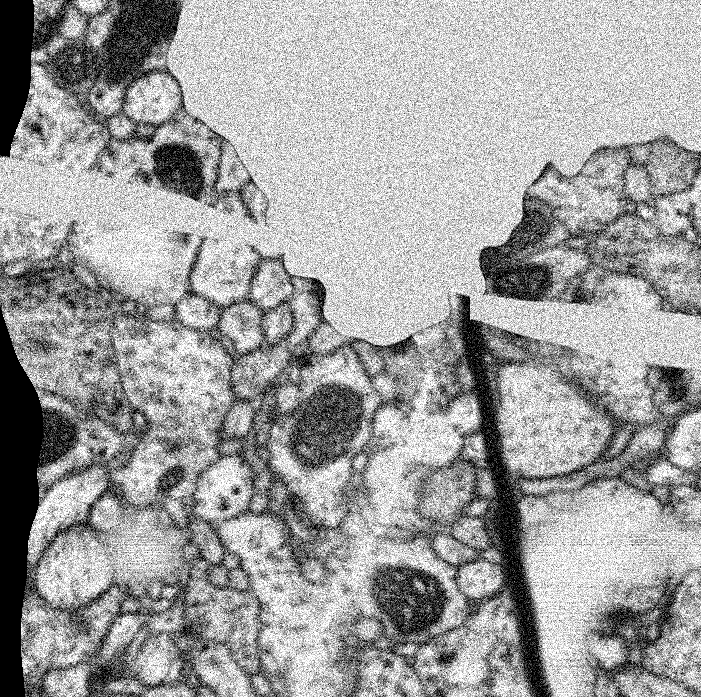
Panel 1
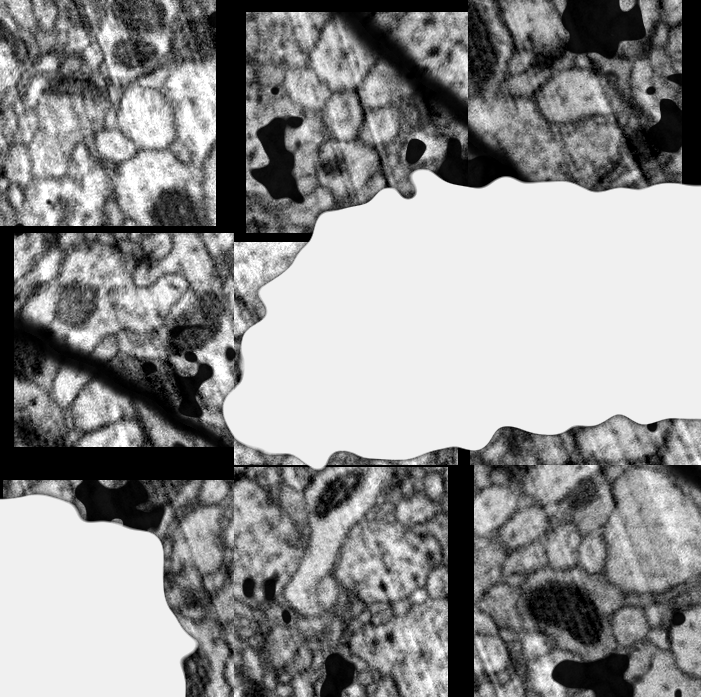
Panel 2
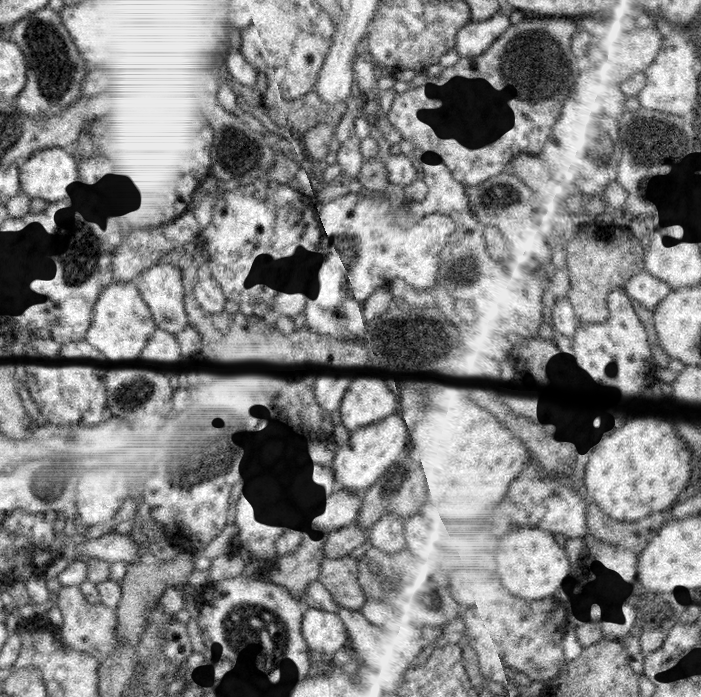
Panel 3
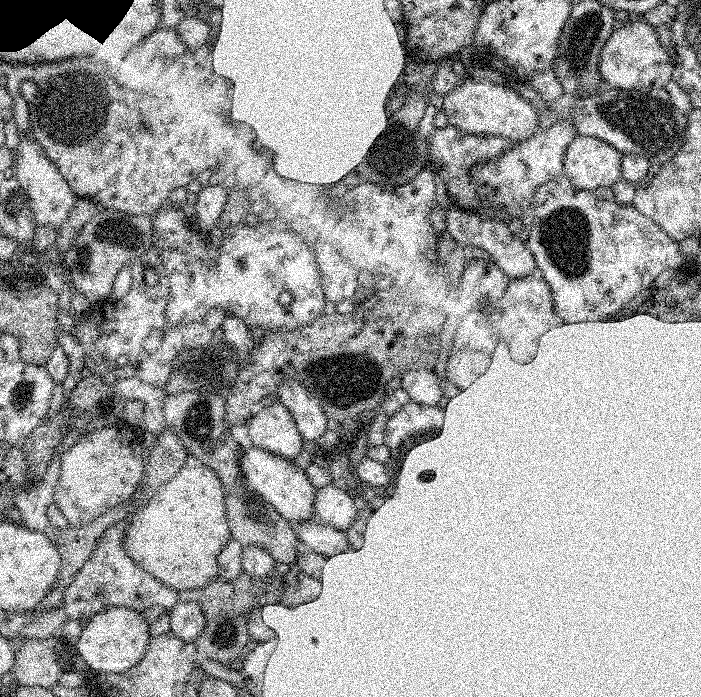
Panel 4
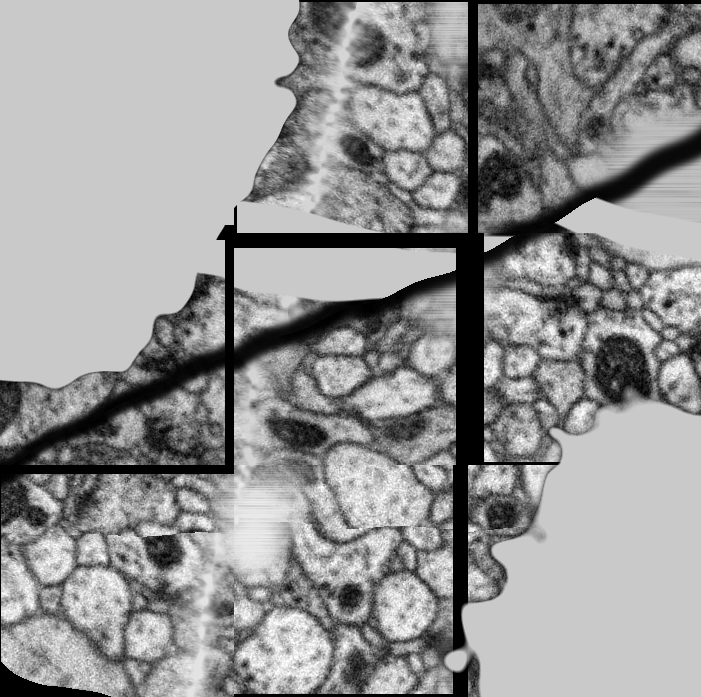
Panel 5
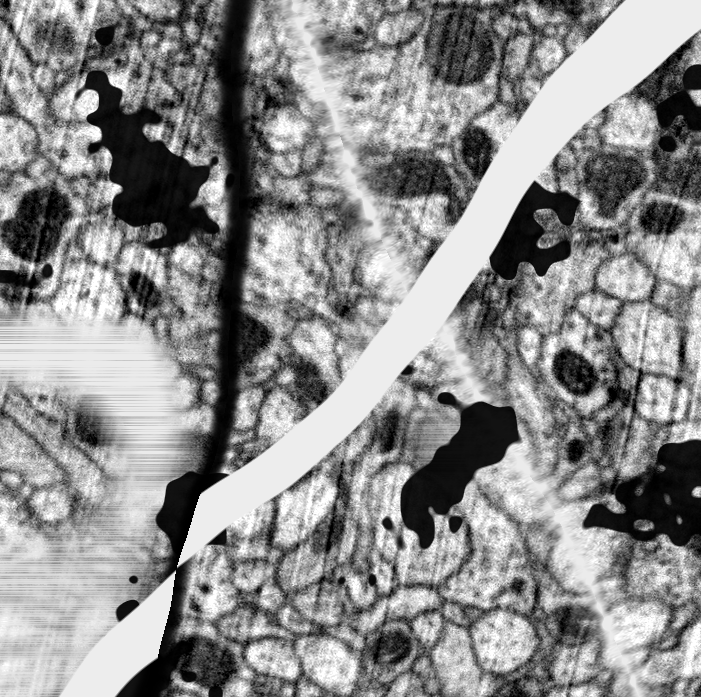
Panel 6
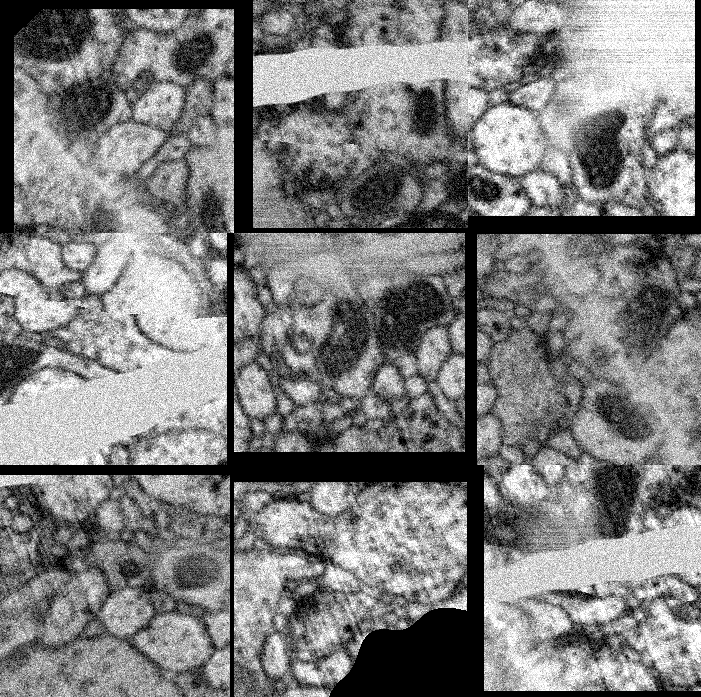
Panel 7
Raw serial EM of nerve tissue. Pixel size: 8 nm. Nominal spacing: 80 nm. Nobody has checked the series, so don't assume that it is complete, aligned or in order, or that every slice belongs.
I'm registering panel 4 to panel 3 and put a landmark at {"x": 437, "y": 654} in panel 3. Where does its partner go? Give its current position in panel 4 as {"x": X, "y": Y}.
{"x": 221, "y": 682}

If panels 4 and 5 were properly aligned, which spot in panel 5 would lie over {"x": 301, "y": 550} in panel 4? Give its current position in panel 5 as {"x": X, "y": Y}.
{"x": 447, "y": 416}

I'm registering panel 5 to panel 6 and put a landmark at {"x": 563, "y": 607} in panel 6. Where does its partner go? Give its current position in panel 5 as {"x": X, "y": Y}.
{"x": 353, "y": 646}

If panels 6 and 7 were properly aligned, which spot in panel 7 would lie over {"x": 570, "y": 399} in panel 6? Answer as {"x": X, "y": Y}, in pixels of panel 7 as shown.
{"x": 180, "y": 555}

